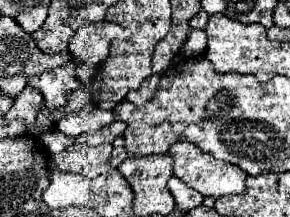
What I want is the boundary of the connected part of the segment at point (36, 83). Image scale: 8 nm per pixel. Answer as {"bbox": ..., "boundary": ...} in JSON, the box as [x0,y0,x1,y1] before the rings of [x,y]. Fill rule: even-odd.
{"bbox":[28,63,80,137],"boundary":[[[74,63],[64,65],[60,69],[42,73],[40,77],[32,77],[32,81],[28,81],[28,85],[36,87],[44,95],[44,101],[46,101],[46,107],[36,121],[36,125],[40,127],[40,133],[34,133],[34,137],[38,137],[44,131],[50,131],[50,127],[52,127],[52,123],[48,121],[48,113],[56,111],[58,107],[64,107],[68,93],[80,87],[80,81],[76,81],[76,65]]]}

